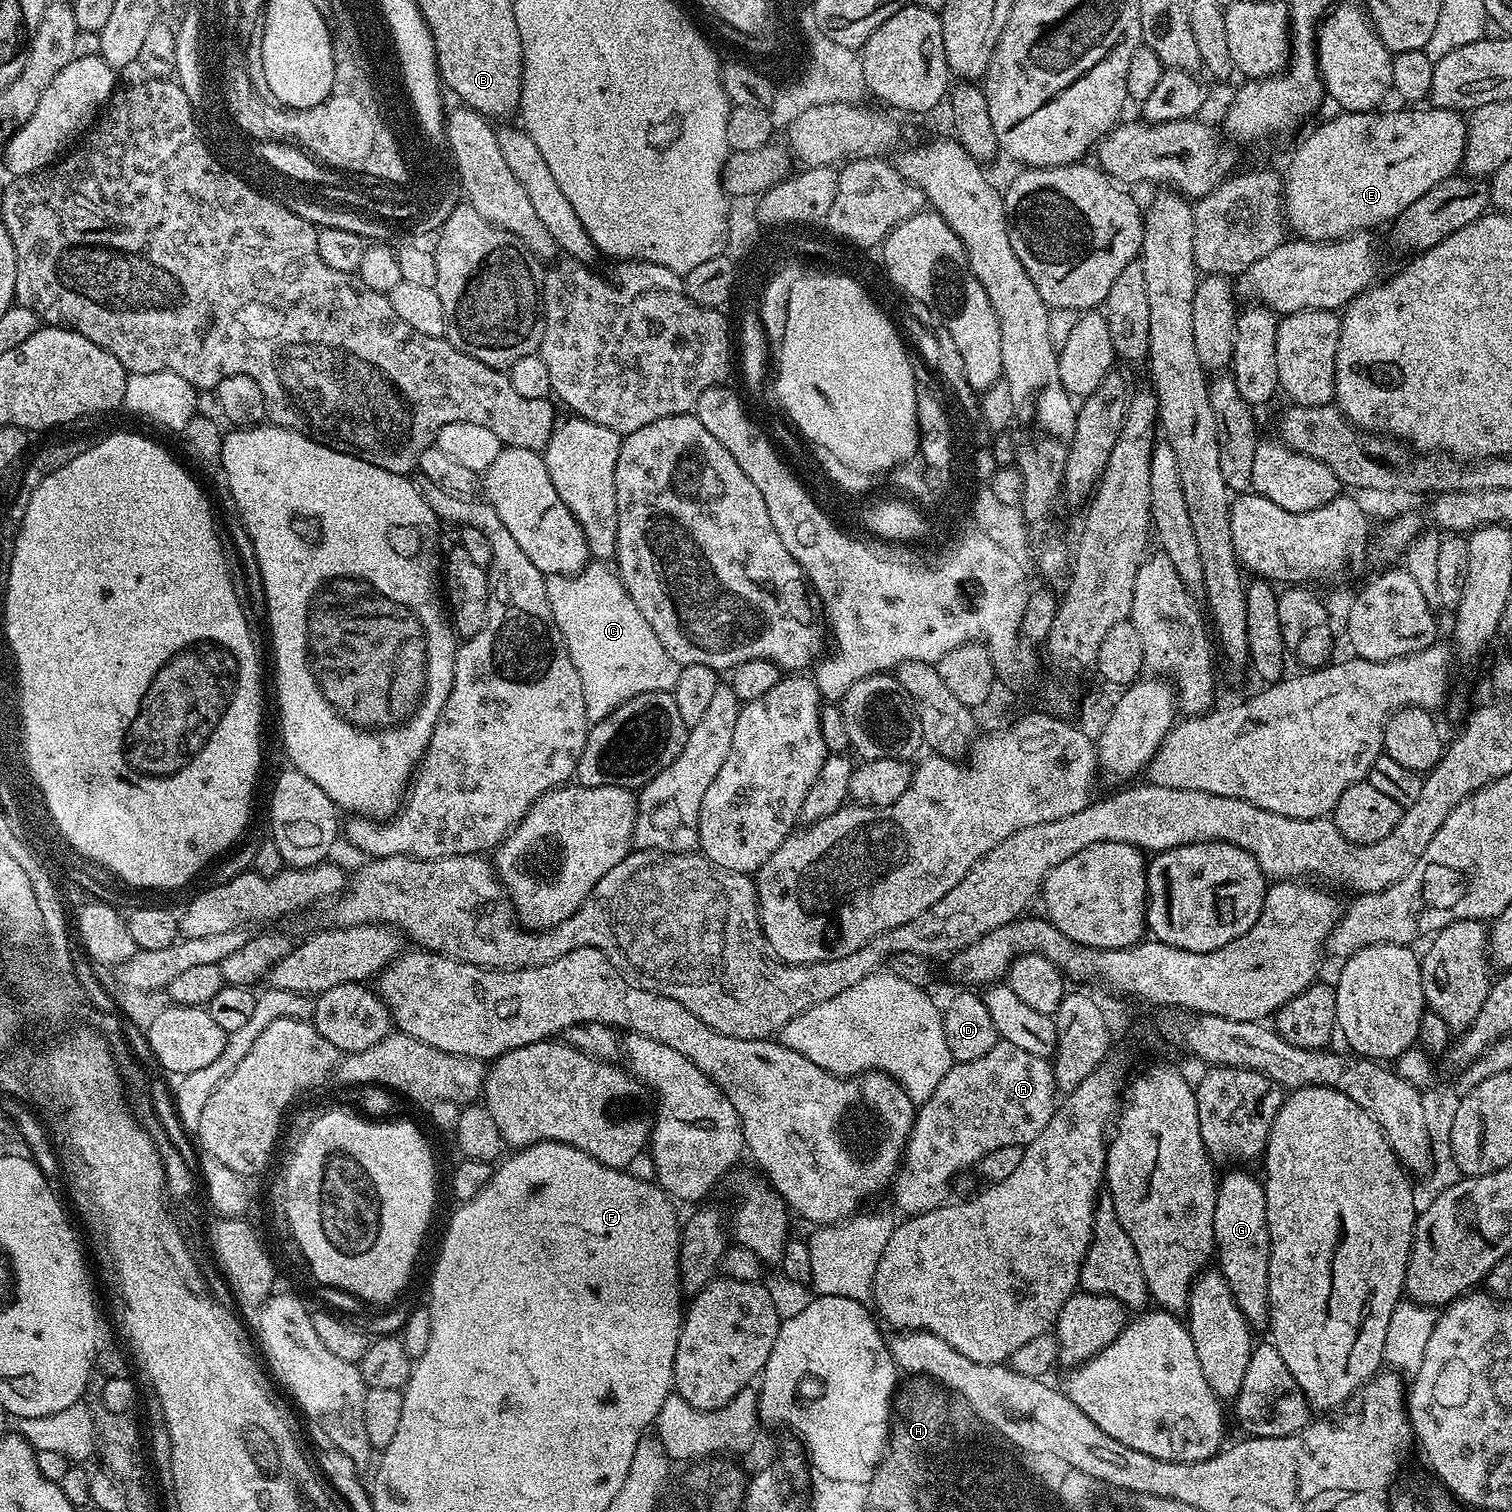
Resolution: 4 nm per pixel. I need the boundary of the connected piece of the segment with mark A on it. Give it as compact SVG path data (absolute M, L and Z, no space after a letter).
M999 1039L994 1050L974 1062L953 1063L934 1094L916 1108L916 1120L904 1154L892 1177L892 1200L905 1217L917 1216L949 1203L948 1187L959 1172L979 1165L990 1150L1028 1144L1056 1112L1058 1089L1051 1063Z

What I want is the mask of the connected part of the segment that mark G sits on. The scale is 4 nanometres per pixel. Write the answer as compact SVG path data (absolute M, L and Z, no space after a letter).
M1236 1166L1233 1172L1228 1172L1219 1177L1216 1186L1216 1201L1214 1202L1214 1260L1217 1260L1218 1271L1226 1278L1226 1282L1230 1286L1230 1290L1236 1299L1236 1305L1253 1329L1263 1329L1268 1323L1268 1267L1270 1266L1270 1234L1268 1233L1268 1223L1266 1222L1266 1194L1264 1193L1263 1183L1259 1179L1256 1180L1248 1172L1243 1172L1243 1167Z

